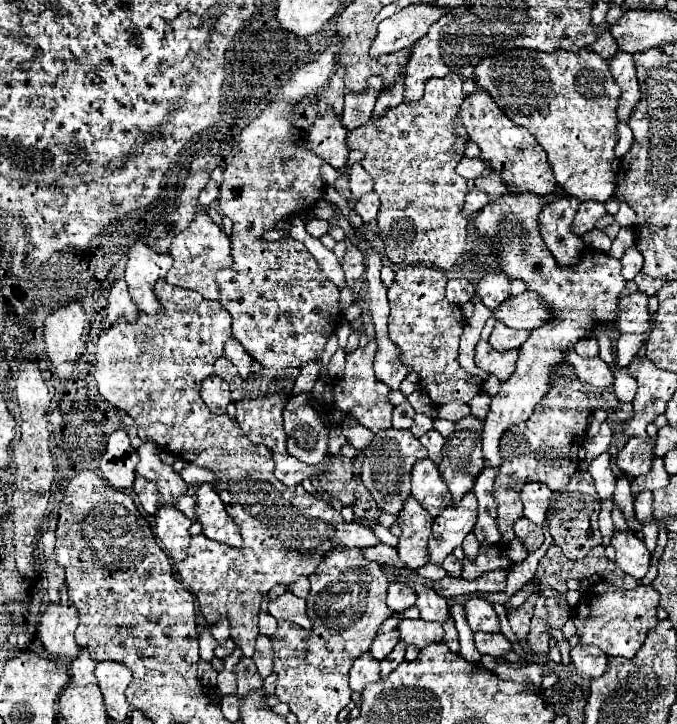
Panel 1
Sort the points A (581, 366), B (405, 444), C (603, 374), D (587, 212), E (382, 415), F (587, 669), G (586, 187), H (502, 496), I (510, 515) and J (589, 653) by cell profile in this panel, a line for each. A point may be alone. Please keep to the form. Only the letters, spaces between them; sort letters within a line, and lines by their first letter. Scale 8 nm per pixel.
A C
B
D
E
F J
G
H I

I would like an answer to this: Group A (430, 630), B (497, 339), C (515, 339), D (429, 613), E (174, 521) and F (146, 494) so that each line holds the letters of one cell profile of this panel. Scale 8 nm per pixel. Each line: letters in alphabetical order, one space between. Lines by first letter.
A
B C
D
E
F

